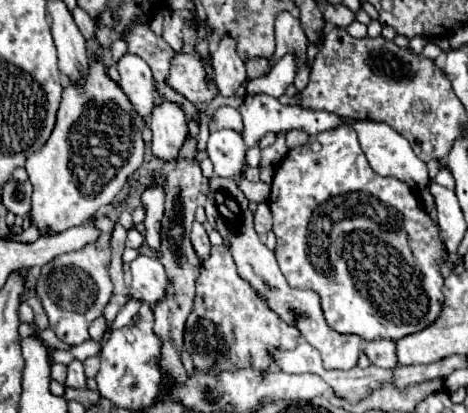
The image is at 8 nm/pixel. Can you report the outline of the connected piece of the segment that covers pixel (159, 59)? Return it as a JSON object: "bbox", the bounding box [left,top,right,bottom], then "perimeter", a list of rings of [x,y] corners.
{"bbox":[127,24,183,102],"perimeter":[[[135,24],[131,34],[127,36],[127,50],[135,52],[151,66],[153,76],[157,80],[157,92],[161,96],[167,96],[167,100],[175,100],[175,102],[179,102],[183,98],[165,84],[165,76],[169,70],[169,58],[173,56],[173,48],[163,38],[155,36],[149,26]]]}

